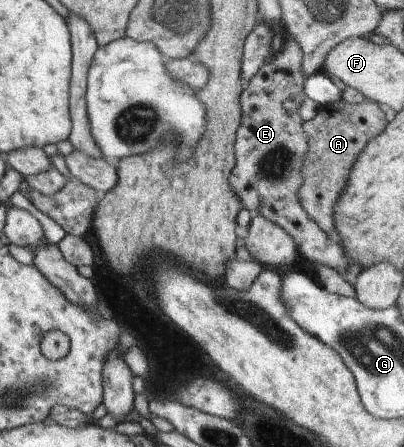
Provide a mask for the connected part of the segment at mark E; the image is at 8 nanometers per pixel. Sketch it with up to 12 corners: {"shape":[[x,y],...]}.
{"shape":[[304,51],[281,53],[241,96],[232,188],[300,255],[342,274],[344,249],[300,191],[310,139]]}

